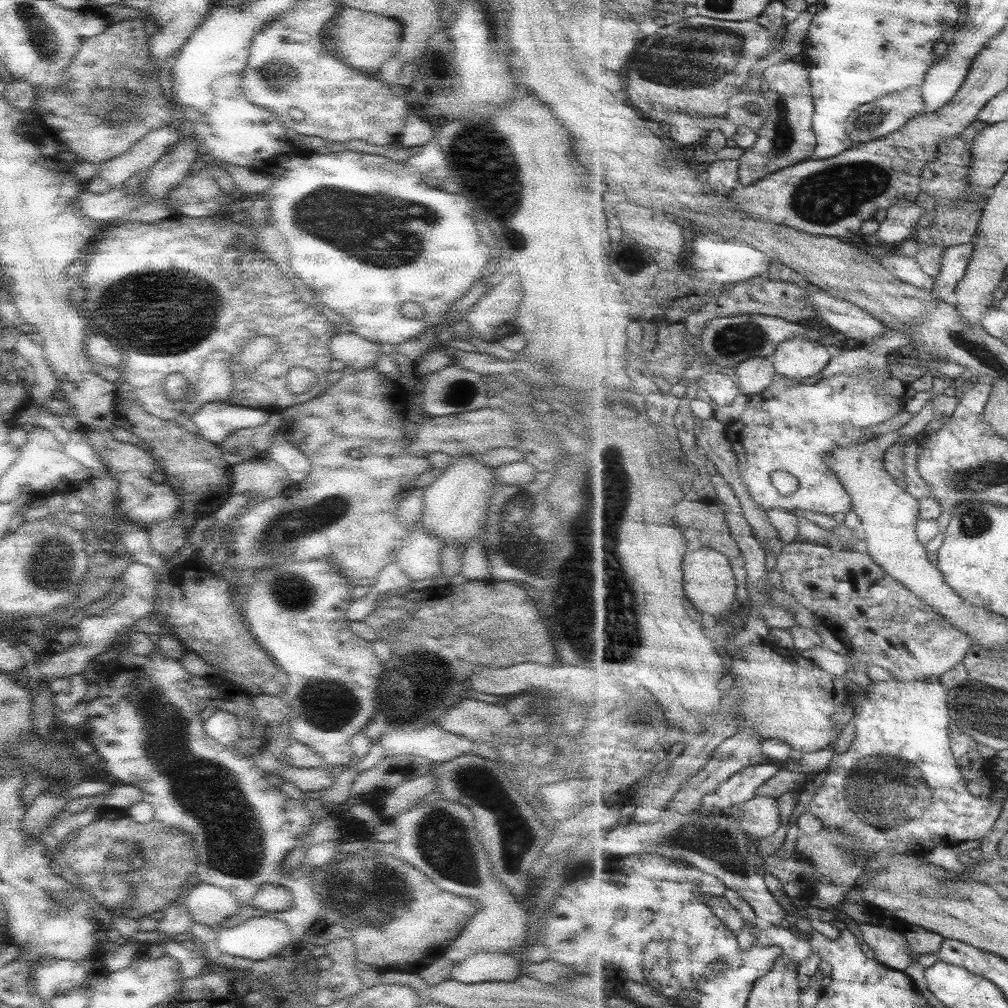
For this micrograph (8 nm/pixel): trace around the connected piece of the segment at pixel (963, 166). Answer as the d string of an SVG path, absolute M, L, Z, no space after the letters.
M962 137L951 138L941 144L939 159L932 162L923 174L923 196L931 196L938 203L932 227L917 229L916 236L932 246L958 246L969 243L979 234L987 197L974 199L969 179L973 165L973 141L966 143Z

